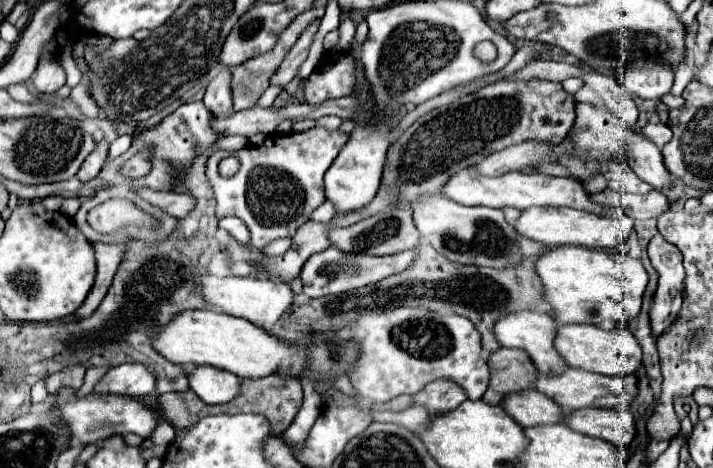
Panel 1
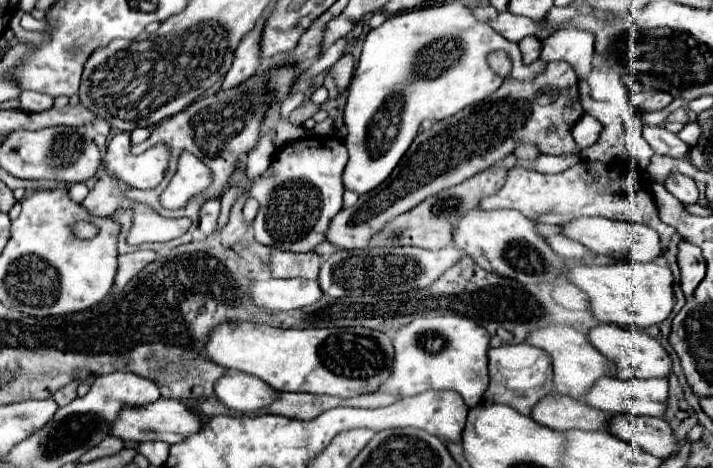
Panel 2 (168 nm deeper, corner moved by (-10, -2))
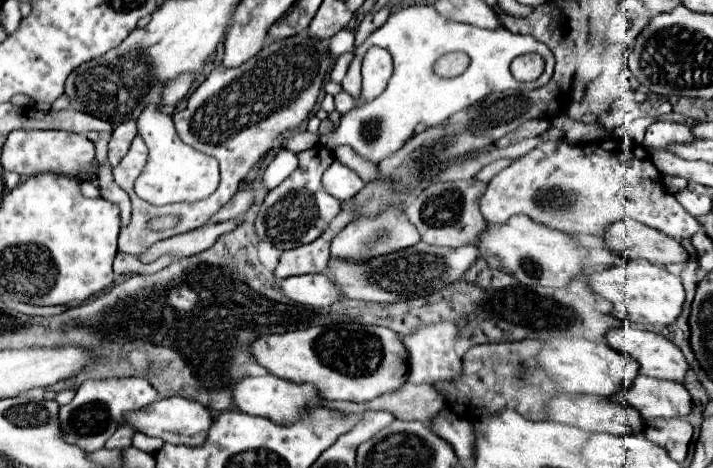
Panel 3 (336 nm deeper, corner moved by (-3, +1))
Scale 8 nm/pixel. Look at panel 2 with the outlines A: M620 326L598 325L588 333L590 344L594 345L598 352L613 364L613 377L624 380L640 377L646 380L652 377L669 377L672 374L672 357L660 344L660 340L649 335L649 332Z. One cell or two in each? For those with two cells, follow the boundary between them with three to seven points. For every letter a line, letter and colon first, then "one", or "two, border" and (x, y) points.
A: one

